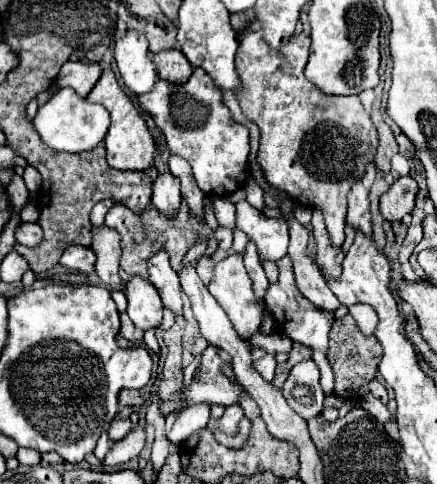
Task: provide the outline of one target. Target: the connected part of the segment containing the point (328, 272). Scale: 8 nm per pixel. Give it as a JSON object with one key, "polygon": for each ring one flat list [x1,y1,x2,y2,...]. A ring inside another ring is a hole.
{"polygon":[[313,211,311,227,313,227,311,233,313,233,315,243,317,243,315,263,321,267,321,275,329,283,333,277,339,277,339,273,341,273,341,261,343,261,345,255,343,255,341,249,335,249,331,245,331,239,329,239,329,235,325,231,325,225,323,225,321,211]]}

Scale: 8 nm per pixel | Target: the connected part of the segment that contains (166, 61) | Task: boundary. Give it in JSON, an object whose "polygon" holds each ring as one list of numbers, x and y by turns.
{"polygon":[[167,49,157,55,153,55,153,63,157,67,159,79,183,85,191,77,191,63,185,59,185,55,179,49]]}

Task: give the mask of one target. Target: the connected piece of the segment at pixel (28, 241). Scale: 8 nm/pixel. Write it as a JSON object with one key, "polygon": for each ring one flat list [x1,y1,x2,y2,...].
{"polygon":[[23,223,15,229,15,237,21,245,35,247,43,241,43,229,39,227,39,223]]}

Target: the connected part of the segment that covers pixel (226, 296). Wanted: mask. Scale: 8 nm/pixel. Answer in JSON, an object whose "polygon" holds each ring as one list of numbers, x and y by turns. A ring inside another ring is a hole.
{"polygon":[[233,253,233,255,225,257,223,261,219,261,213,267,213,279,207,285,207,289,217,299,217,303,223,307,223,311,231,319,231,323,233,323,239,337,249,339,259,329,259,325,263,321,263,307,257,301,257,295,253,293,253,283,251,283,251,279,249,279,249,275,243,267,243,255]]}

